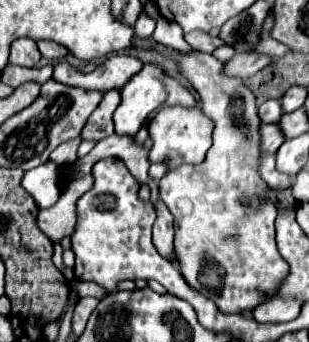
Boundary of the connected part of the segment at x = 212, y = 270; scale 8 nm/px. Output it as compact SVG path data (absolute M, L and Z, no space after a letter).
M173 50L173 58L179 66L181 76L185 76L191 86L197 90L203 102L203 112L214 122L212 134L213 144L207 152L207 160L201 166L181 166L173 172L167 172L159 182L159 196L171 210L175 218L175 254L181 266L181 274L189 282L189 286L203 292L209 300L221 308L225 314L239 314L243 310L253 310L265 296L273 294L279 286L279 280L285 278L289 266L281 258L275 246L275 208L273 204L263 204L257 210L251 210L243 204L251 194L265 196L267 184L257 176L255 164L259 158L257 148L257 108L255 96L249 88L243 86L243 80L225 80L221 76L221 62L205 52L177 52Z

